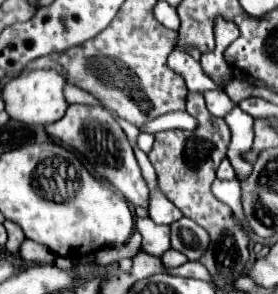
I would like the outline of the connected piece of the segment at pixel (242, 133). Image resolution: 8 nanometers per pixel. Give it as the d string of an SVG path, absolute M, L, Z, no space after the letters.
M234 106L228 112L228 126L232 132L232 140L228 146L228 160L232 168L236 170L236 178L244 182L252 174L252 166L246 164L242 158L242 152L248 152L252 148L254 140L254 118L246 112L242 112L238 106Z

